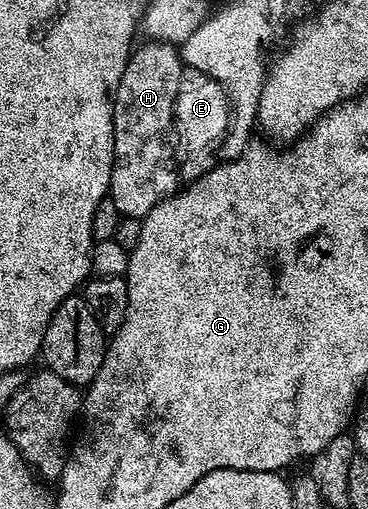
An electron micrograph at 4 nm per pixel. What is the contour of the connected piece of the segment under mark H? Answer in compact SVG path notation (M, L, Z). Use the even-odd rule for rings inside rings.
M149 42L144 48L136 47L127 59L125 74L115 95L113 114L113 134L115 135L115 157L111 171L111 190L109 197L119 211L120 217L148 216L162 200L166 200L180 187L181 176L176 164L176 119L175 100L178 97L178 83L181 82L185 67L181 52L171 42Z

